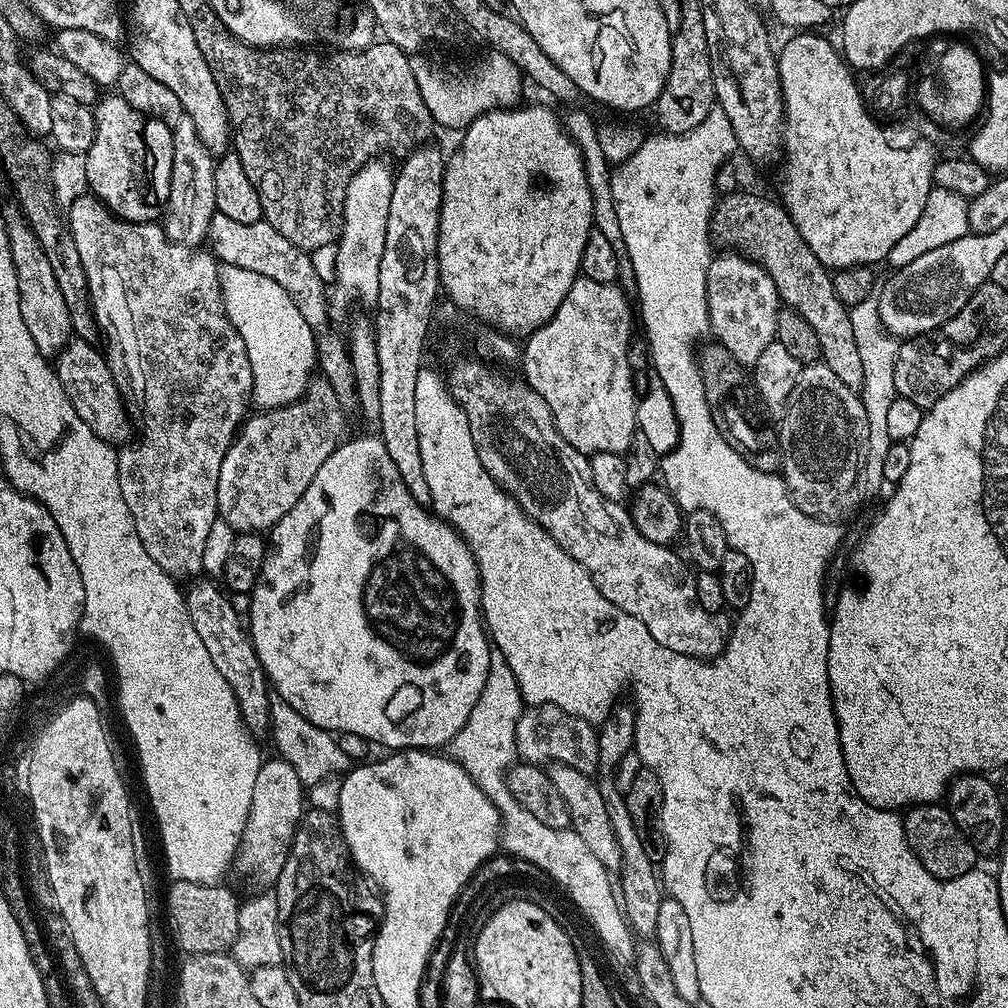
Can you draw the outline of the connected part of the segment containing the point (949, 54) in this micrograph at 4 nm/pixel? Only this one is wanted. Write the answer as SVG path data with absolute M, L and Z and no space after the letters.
M964 44L950 45L929 62L914 98L923 113L946 128L968 124L977 115L978 118L987 99L986 66L981 55Z

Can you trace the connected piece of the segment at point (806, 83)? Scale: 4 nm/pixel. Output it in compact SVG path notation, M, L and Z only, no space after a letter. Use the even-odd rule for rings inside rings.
M812 30L789 35L792 37L778 52L776 65L784 95L784 173L780 176L779 199L794 226L798 226L798 234L806 238L810 250L818 253L818 262L822 262L825 268L841 270L875 266L879 260L887 261L890 250L898 246L902 234L922 218L926 198L930 198L930 190L934 187L938 152L927 142L916 142L913 148L900 148L896 152L860 97L857 77L841 49L826 37L816 35L820 34ZM896 192L904 196L904 200L892 200Z

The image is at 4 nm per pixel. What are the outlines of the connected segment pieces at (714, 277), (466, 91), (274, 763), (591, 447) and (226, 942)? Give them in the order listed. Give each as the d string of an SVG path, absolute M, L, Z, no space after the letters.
M724 250L713 255L710 262L706 274L706 294L711 335L726 346L726 350L730 350L740 364L754 366L762 350L776 340L778 313L782 311L782 301L770 274L739 252Z
M488 50L481 60L476 60L457 72L447 72L446 69L431 64L426 57L424 54L411 57L414 82L418 82L422 102L426 102L426 110L430 110L433 121L439 127L441 124L444 128L463 130L482 114L492 112L495 108L514 108L521 103L522 73L505 52Z
M279 758L271 759L265 759L261 763L258 778L254 781L254 798L250 798L250 814L244 832L240 836L240 845L234 861L234 872L242 879L249 880L256 890L271 889L282 874L282 866L286 866L286 858L292 840L296 836L296 828L306 811L306 786L300 781L298 774L294 774L294 766Z
M577 278L574 286L570 286L570 294L566 294L566 298L562 298L562 306L558 306L554 318L550 318L550 322L546 322L541 328L534 330L531 336L527 337L522 344L522 360L524 356L523 383L527 384L529 388L533 388L544 399L546 406L550 406L550 414L556 423L556 432L562 434L562 438L566 438L566 442L570 442L570 446L574 446L574 450L585 454L594 452L618 452L624 454L630 446L630 440L636 431L636 401L638 393L636 391L636 381L632 374L632 367L628 361L628 349L634 343L634 337L632 337L634 308L630 300L630 305L628 305L628 300L624 297L624 292L620 287L619 283L603 284L602 282Z
M172 880L168 888L168 922L166 918L166 928L172 931L172 936L176 939L178 947L184 954L195 954L201 956L207 952L227 953L236 941L238 934L238 910L241 901L236 900L236 896L230 889L224 888L220 884L199 884L198 882L186 882L185 880Z

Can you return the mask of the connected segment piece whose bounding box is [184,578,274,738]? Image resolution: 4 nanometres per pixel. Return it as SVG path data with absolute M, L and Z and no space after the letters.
M196 578L189 584L192 585L186 588L184 601L190 614L190 622L194 622L194 630L198 630L198 638L202 638L206 645L214 667L222 673L226 682L230 682L230 690L234 690L234 698L238 702L244 725L253 736L263 737L262 734L268 732L268 715L274 696L270 691L268 676L262 670L262 662L258 662L258 654L252 645L245 621L241 613L239 616L235 606L227 600L229 597L222 591L219 583L208 578Z

